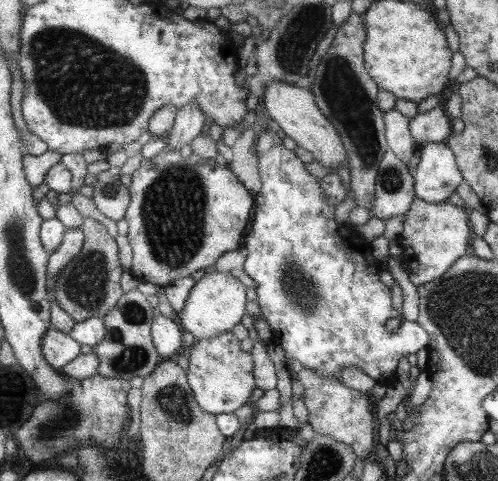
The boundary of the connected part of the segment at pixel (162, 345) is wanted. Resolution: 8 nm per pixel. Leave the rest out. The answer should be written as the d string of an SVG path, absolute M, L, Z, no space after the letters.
M164 315L155 316L152 321L151 335L162 360L175 357L181 350L181 346L184 346L182 344L183 331L177 320Z

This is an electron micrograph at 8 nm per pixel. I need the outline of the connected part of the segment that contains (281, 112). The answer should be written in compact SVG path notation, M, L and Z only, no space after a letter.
M271 80L266 85L264 104L269 118L275 120L288 138L295 140L300 148L312 152L316 158L315 161L320 162L324 168L331 169L331 172L337 172L339 166L347 164L347 149L344 148L342 137L335 125L330 123L323 112L320 112L309 86Z

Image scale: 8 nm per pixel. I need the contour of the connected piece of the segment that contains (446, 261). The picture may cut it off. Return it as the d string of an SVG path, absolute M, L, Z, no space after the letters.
M416 199L405 216L404 227L398 237L408 258L409 279L417 287L440 278L447 269L462 259L470 244L470 226L463 206L452 206L453 200L434 204Z

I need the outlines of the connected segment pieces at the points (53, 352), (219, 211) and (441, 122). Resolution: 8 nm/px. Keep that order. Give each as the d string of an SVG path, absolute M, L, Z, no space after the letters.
M54 326L45 336L43 345L44 355L58 371L68 367L82 354L82 343Z
M168 146L160 152L160 154L154 156L154 158L148 160L144 159L141 162L140 168L133 173L129 195L130 204L128 204L128 214L126 216L129 226L127 237L133 250L132 267L130 267L129 271L139 282L152 282L152 284L156 284L162 288L174 282L176 279L191 276L192 272L196 272L196 270L202 270L202 268L216 264L216 261L218 261L220 256L224 255L225 252L239 249L240 244L242 244L244 230L246 230L246 226L248 226L248 218L250 218L250 214L252 214L252 206L254 206L253 194L248 191L243 181L232 173L230 166L218 166L215 159L204 159L195 155L193 152L186 154L181 150L174 150Z
M445 102L438 103L431 110L418 112L409 119L410 133L421 146L426 143L446 142L454 134L451 117L444 106Z

